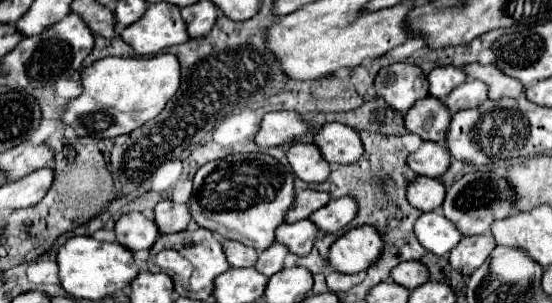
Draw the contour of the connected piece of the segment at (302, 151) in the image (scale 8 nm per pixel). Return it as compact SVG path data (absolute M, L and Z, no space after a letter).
M294 143L288 149L288 161L294 173L306 183L322 183L330 175L330 165L314 143Z

